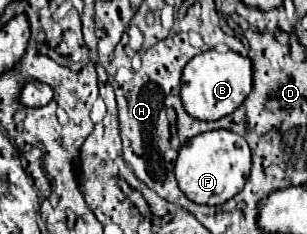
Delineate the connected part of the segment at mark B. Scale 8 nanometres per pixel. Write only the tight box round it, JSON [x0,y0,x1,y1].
[182,49,254,121]

